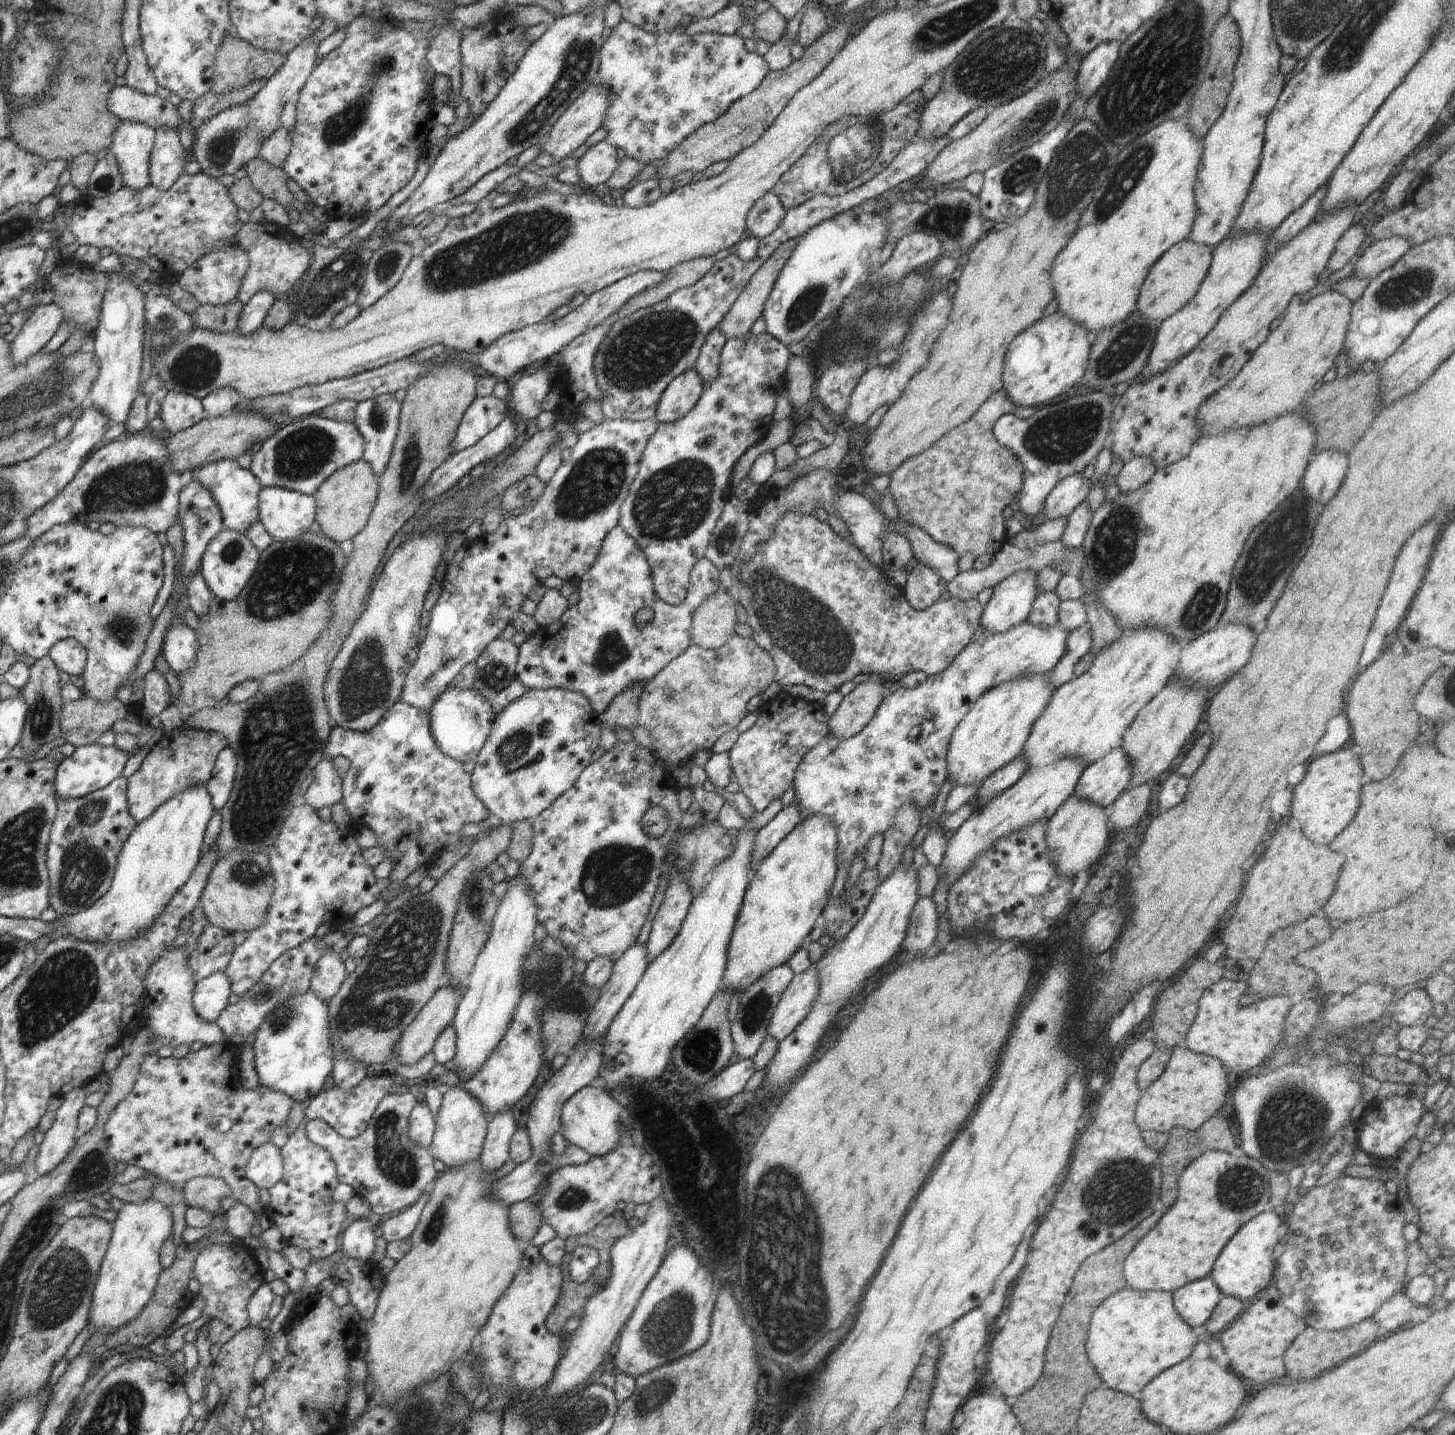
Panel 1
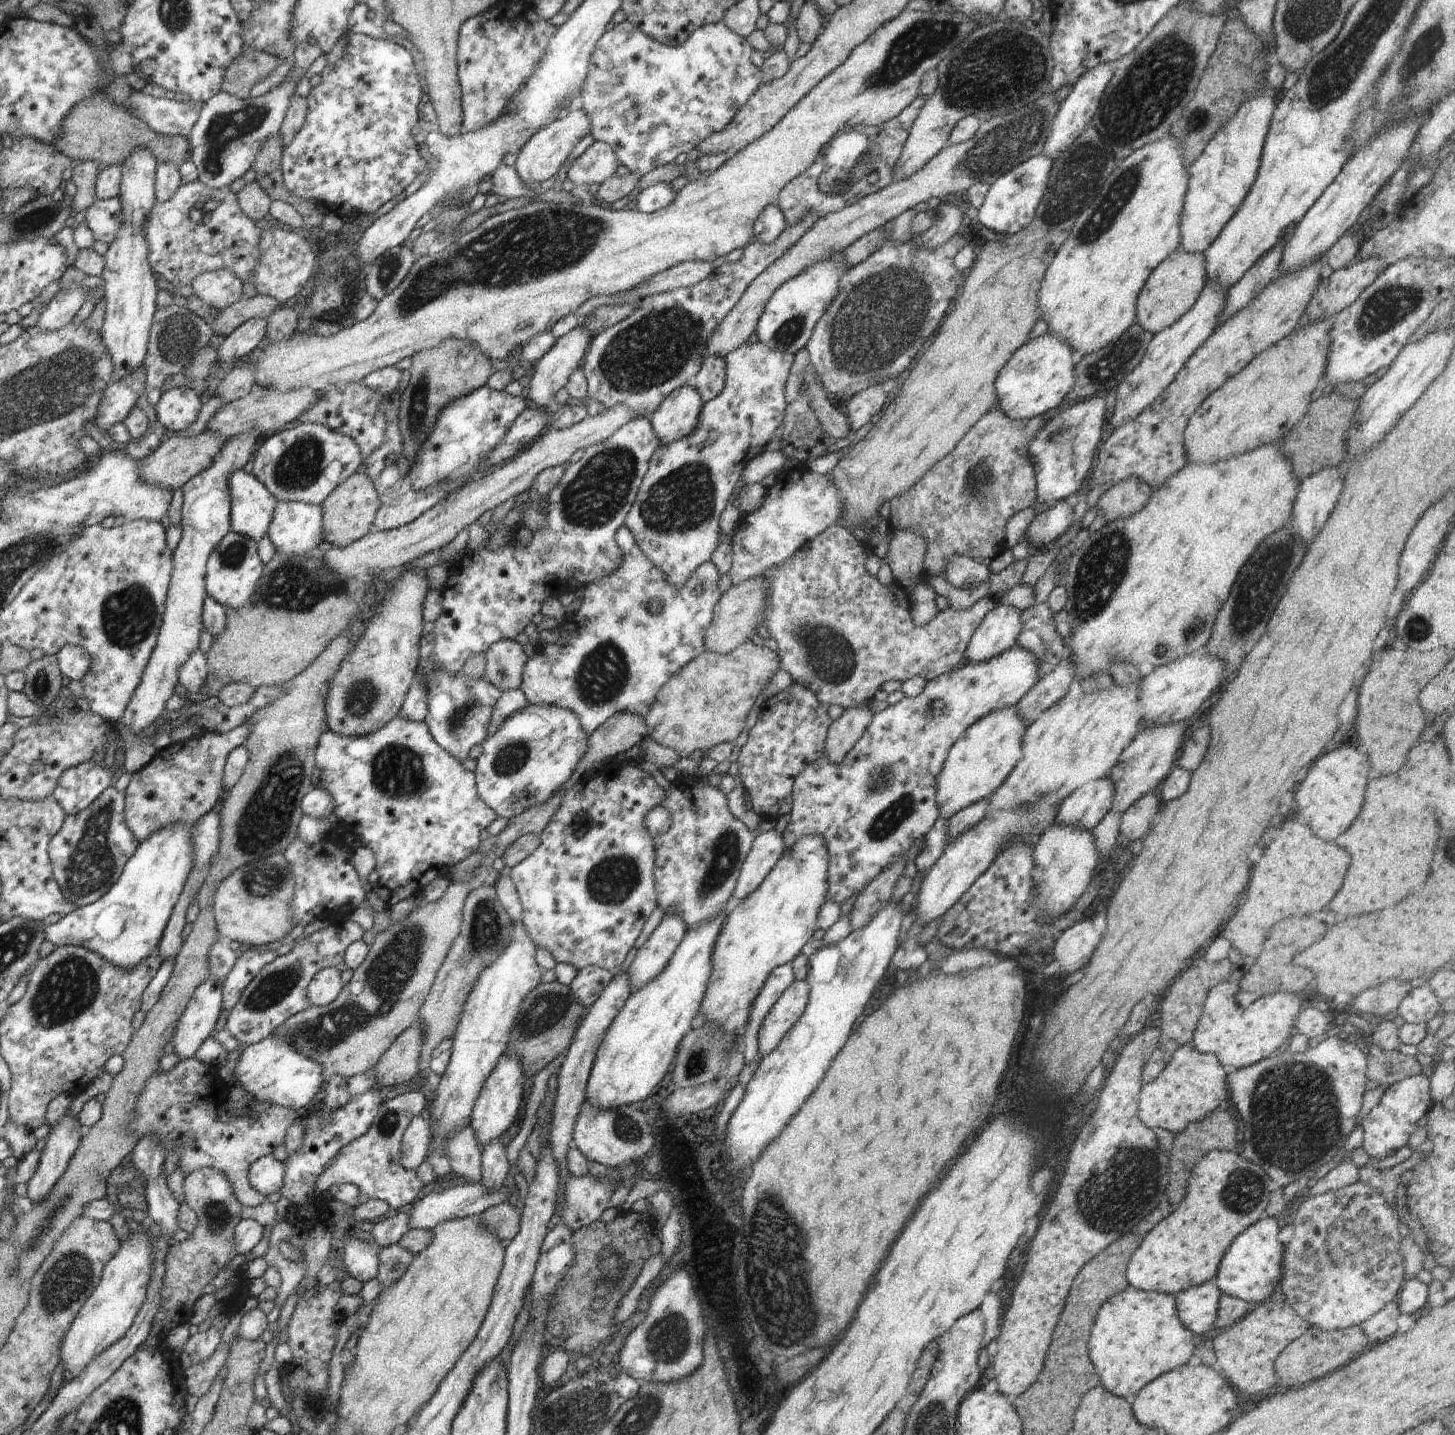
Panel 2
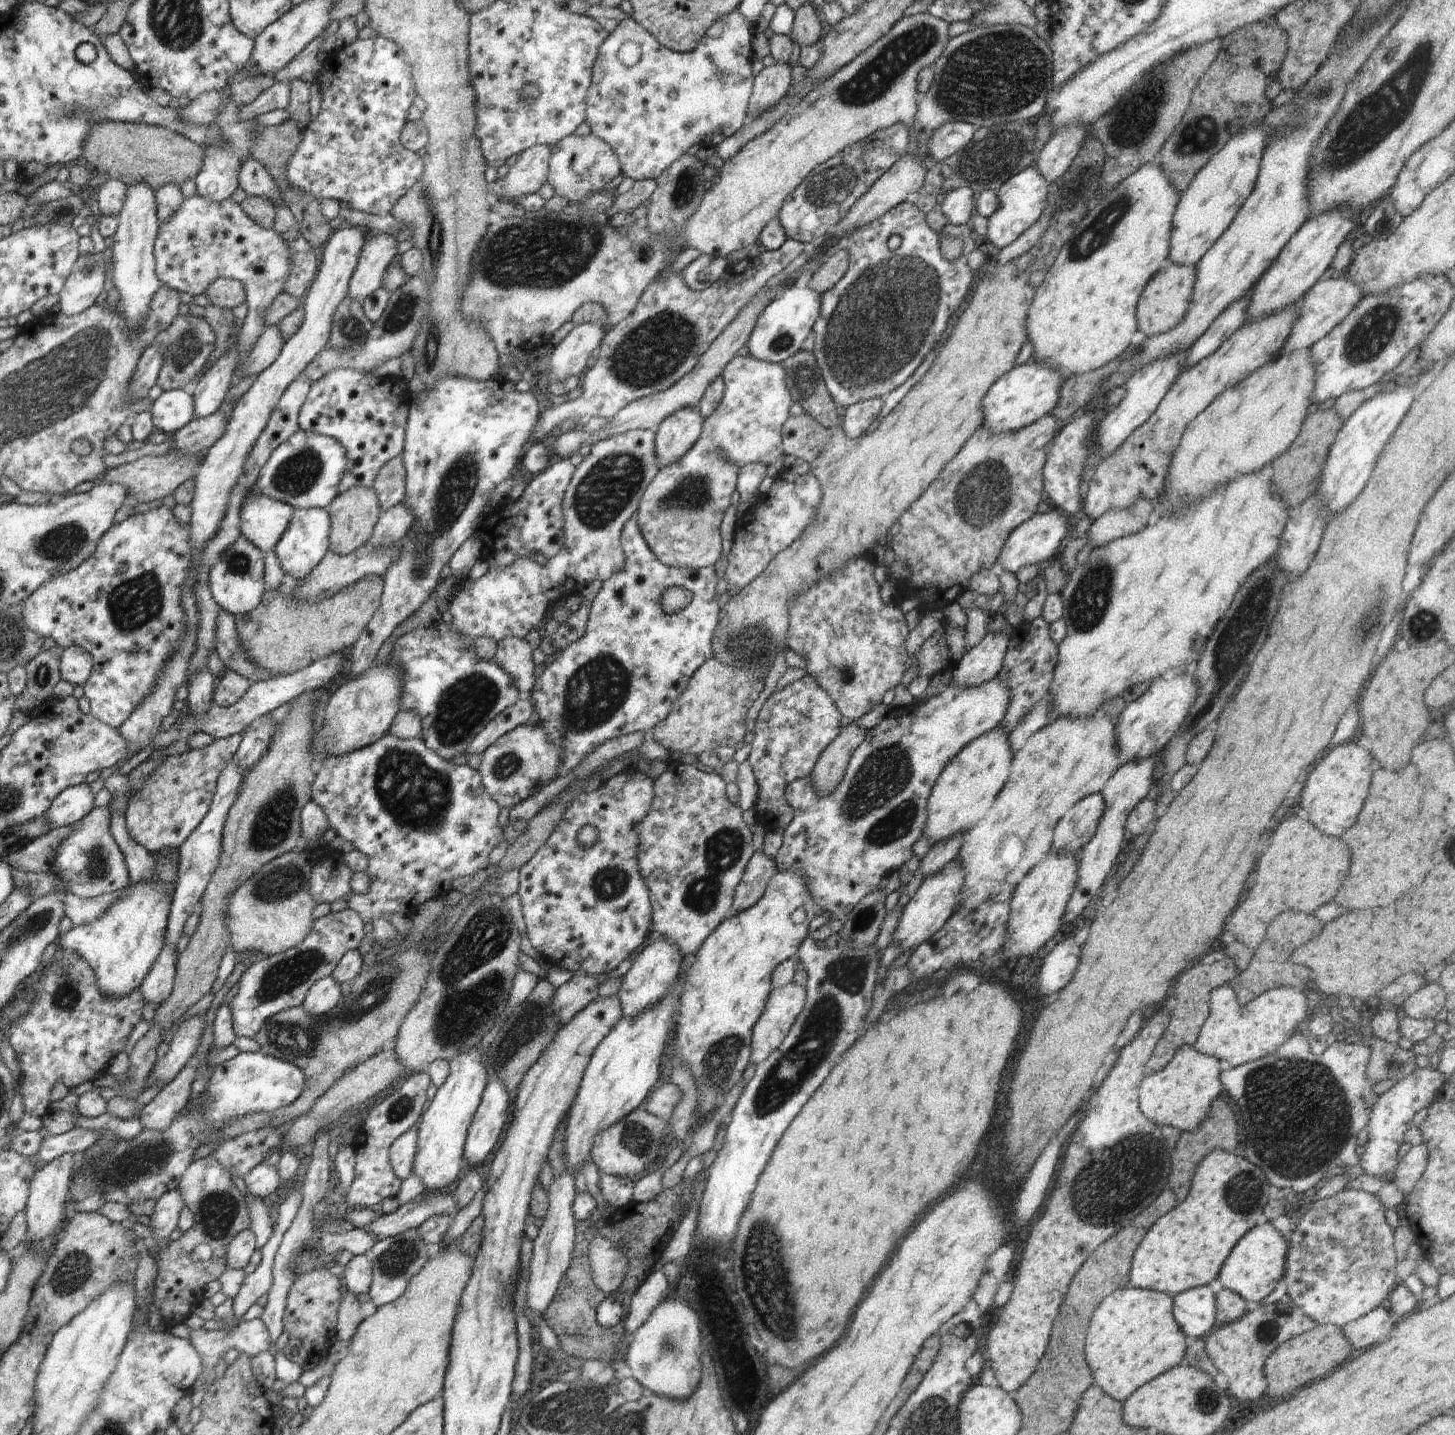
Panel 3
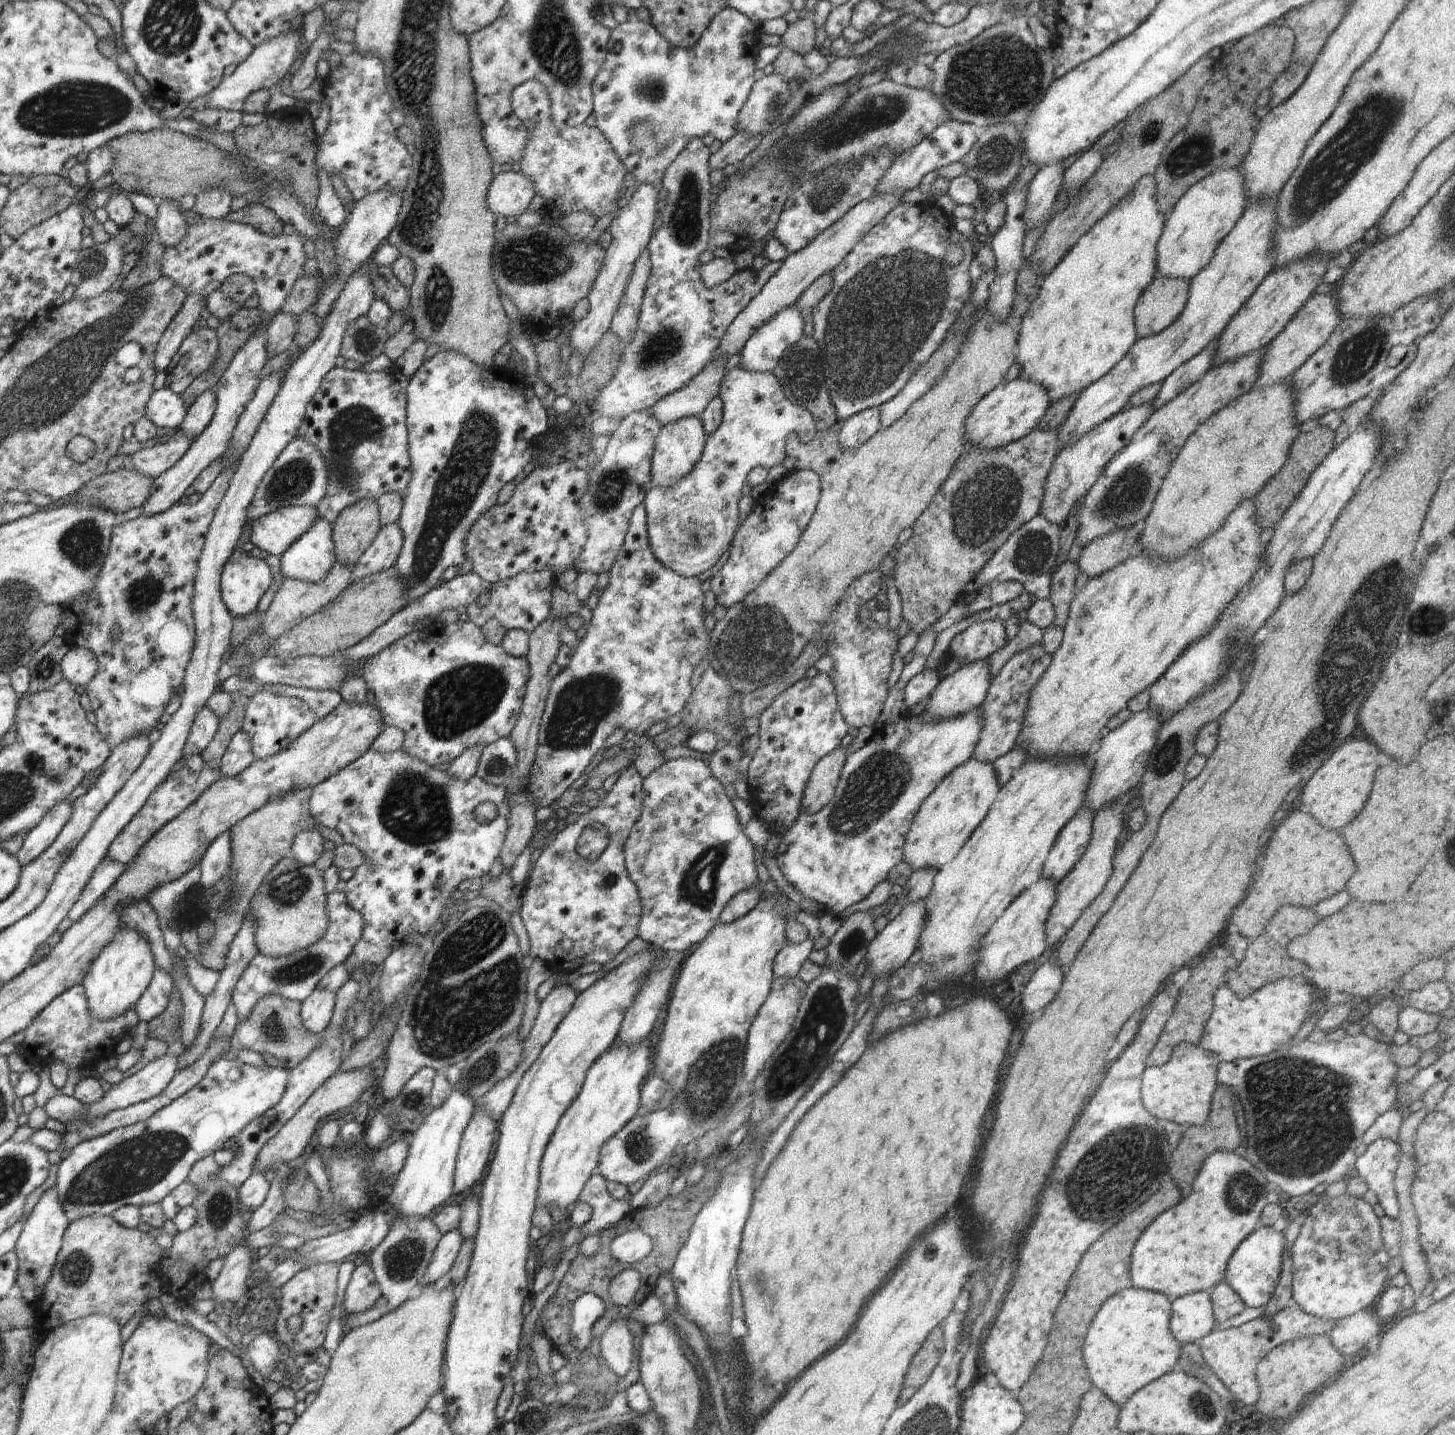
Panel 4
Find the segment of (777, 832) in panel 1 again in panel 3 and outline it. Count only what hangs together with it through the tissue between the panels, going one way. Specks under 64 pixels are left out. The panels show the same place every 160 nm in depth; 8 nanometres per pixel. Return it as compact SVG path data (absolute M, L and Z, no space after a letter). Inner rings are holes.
M763 850L754 852L754 854L752 854L752 858L748 861L744 876L735 888L734 893L731 894L731 914L745 911L751 906L754 906L758 902L758 899L762 898L768 881L775 875L776 872L778 872L776 862L768 858L763 852Z

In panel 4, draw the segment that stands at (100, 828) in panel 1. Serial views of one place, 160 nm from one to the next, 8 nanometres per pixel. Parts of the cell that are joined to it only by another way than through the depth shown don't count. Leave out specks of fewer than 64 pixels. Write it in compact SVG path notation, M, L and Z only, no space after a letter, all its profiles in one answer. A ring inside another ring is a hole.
M108 858L102 859L102 862L98 864L94 874L90 877L90 882L82 891L80 898L70 909L68 913L70 920L76 922L89 908L92 908L121 876L123 868L124 866L116 861Z

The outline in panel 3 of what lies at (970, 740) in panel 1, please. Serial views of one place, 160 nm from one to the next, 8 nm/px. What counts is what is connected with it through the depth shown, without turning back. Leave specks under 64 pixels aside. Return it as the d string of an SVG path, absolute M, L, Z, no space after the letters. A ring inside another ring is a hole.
M999 726L966 744L942 770L928 799L928 818L923 837L934 846L954 834L967 833L982 822L994 799L1010 776L1013 752L1009 738Z

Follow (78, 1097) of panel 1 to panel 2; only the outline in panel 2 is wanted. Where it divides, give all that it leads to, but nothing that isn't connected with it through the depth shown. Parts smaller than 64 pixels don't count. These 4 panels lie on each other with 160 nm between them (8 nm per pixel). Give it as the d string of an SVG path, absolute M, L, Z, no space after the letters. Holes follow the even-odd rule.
M67 1112L46 1137L46 1146L40 1154L38 1169L28 1182L28 1196L33 1204L42 1202L66 1172L68 1162L76 1153L84 1128L72 1112Z

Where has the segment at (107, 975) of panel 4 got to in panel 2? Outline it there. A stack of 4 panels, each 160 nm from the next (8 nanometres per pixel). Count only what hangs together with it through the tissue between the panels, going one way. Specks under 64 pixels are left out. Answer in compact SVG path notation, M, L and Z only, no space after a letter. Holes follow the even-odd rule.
M176 822L160 828L158 832L152 832L144 842L139 842L138 848L130 860L126 862L118 882L108 890L102 898L84 907L77 908L71 914L62 916L56 924L44 924L44 938L50 941L54 947L73 945L86 948L110 962L112 966L132 970L138 966L144 958L152 954L152 950L158 948L164 930L176 907L180 894L184 890L184 884L188 880L188 874L194 866L194 842L190 840L194 834L194 824Z

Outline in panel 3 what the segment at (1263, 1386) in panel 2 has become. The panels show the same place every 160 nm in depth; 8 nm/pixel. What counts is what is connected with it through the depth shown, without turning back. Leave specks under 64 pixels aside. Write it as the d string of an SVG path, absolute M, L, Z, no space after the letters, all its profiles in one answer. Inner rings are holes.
M1279 1300L1277 1303L1260 1305L1258 1309L1247 1312L1239 1321L1234 1321L1224 1327L1218 1328L1216 1332L1212 1332L1206 1338L1205 1349L1214 1366L1220 1373L1226 1376L1226 1380L1228 1380L1228 1392L1232 1395L1234 1394L1240 1400L1248 1400L1250 1402L1250 1400L1258 1400L1258 1398L1265 1395L1267 1389L1267 1380L1264 1374L1265 1358L1269 1357L1269 1354L1273 1350L1276 1350L1278 1346L1289 1338L1308 1332L1316 1325L1318 1325L1317 1322L1306 1316L1302 1312L1302 1309L1299 1309L1293 1302Z

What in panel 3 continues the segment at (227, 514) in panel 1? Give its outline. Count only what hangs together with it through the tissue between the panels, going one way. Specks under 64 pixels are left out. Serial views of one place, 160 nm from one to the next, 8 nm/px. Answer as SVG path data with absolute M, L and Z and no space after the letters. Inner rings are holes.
M251 489L240 504L238 530L263 552L274 551L290 524L294 508Z

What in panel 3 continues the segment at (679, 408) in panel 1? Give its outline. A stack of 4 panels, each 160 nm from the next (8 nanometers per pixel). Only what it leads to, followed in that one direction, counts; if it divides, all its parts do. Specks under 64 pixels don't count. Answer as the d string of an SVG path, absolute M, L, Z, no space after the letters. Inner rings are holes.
M686 407L660 423L655 432L655 453L662 467L675 463L694 446L704 421L696 408Z

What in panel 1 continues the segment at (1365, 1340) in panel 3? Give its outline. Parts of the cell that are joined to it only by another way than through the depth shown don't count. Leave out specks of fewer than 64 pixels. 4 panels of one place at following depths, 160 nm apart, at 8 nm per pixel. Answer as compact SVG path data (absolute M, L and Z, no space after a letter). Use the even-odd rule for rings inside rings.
M1402 1291L1382 1304L1380 1310L1374 1314L1373 1319L1381 1329L1392 1332L1410 1320L1409 1310L1413 1306L1417 1306L1417 1304Z

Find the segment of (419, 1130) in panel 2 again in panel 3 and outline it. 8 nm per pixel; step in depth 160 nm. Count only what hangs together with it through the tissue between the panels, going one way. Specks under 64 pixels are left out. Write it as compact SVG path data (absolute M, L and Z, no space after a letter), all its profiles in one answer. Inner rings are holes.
M416 1126L399 1136L390 1146L389 1156L392 1170L402 1181L412 1175L416 1150L418 1150L418 1130Z

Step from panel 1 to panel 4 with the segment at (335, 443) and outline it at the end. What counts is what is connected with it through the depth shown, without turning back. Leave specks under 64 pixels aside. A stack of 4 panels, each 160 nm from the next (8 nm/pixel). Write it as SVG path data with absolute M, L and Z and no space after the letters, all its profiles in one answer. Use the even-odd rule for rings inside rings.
M296 436L286 445L262 477L252 502L246 509L246 525L287 506L315 507L325 497L327 484L328 473L325 458L313 444Z

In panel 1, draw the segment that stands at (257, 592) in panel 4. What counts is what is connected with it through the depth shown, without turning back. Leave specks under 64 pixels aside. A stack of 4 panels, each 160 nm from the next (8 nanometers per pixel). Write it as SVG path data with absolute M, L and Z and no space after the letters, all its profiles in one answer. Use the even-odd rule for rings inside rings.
M225 529L210 540L202 558L200 558L200 573L208 589L220 600L235 600L244 590L248 580L252 578L258 565L259 551L244 533Z

